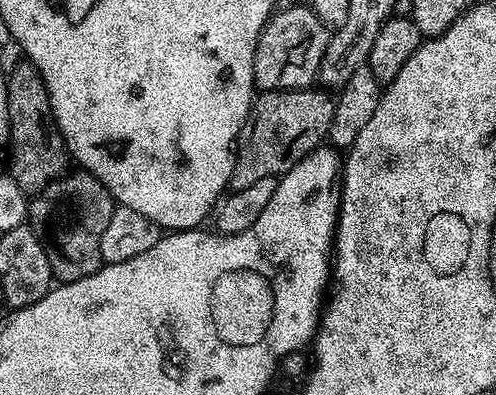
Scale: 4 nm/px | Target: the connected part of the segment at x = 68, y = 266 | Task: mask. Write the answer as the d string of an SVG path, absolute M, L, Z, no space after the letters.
M76 171L52 180L30 199L27 221L45 245L54 277L67 284L87 278L102 267L101 239L115 207L112 194L90 172Z

